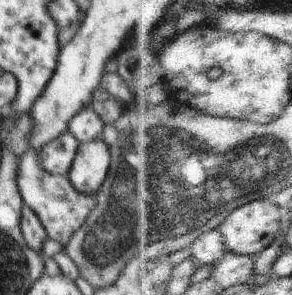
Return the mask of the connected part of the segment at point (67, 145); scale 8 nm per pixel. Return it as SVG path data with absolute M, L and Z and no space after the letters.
M67 131L57 138L49 141L43 147L40 159L40 167L49 174L68 176L72 162L75 158L76 147L80 143Z

